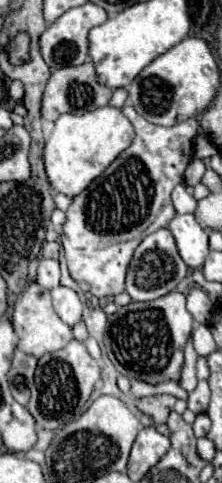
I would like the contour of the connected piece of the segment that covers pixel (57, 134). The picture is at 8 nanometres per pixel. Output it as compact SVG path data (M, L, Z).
M112 106L98 108L96 112L86 112L84 116L72 116L64 114L56 120L56 126L50 134L50 138L44 144L44 168L48 182L56 192L66 194L68 198L78 196L82 190L88 188L88 184L100 176L108 164L130 146L134 136L134 128L130 120Z

